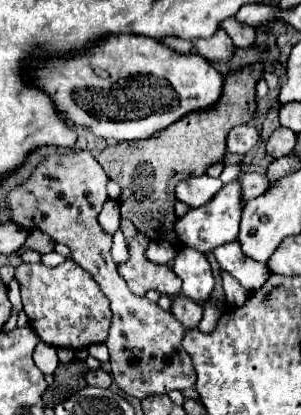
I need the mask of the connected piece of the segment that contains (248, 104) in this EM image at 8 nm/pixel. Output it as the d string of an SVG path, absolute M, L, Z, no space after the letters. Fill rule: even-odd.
M251 64L237 70L229 70L223 76L223 92L215 106L207 110L189 112L171 124L167 130L161 130L157 136L135 140L127 144L107 146L97 162L105 168L107 176L121 186L121 218L127 218L135 224L137 230L145 232L149 238L161 238L177 244L175 240L175 220L173 204L175 204L175 186L177 182L189 176L201 176L205 170L221 162L225 154L225 140L231 128L239 124L247 124L255 112L255 86L263 74L263 64Z

